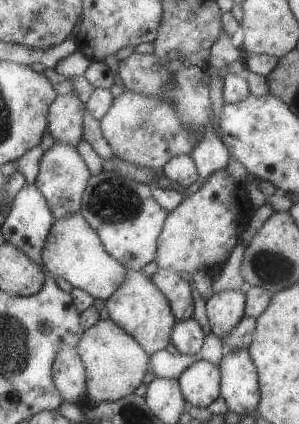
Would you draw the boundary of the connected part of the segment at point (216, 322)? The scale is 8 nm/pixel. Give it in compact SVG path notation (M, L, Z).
M244 290L216 292L204 301L211 330L220 339L229 336L230 330L233 330L233 327L236 327L246 316Z

